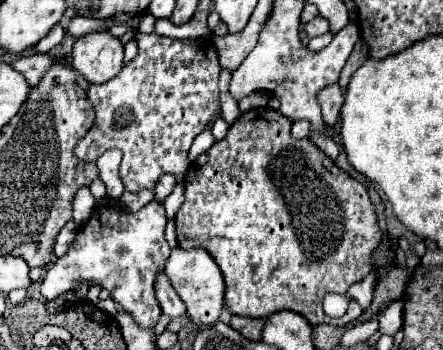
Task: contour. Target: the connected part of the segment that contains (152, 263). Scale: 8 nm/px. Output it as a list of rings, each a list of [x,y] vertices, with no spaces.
[[[160,202],[146,204],[140,212],[108,210],[96,206],[90,220],[78,230],[68,254],[46,268],[42,294],[46,300],[56,300],[74,288],[76,280],[86,280],[108,288],[112,298],[136,320],[140,328],[154,328],[162,316],[156,300],[156,276],[164,270],[170,256],[170,246],[164,236],[166,212]]]

